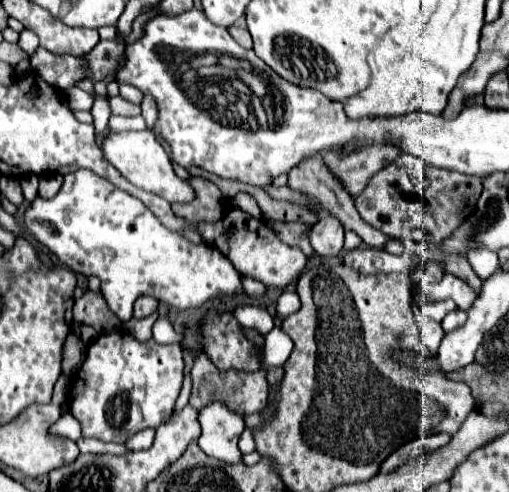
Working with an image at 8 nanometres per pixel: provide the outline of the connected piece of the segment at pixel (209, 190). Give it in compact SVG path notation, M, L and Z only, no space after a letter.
M193 176L187 180L189 184L193 184L197 196L189 202L189 204L171 204L173 212L181 218L187 218L191 222L199 222L199 220L219 220L225 212L225 198L221 194L221 190L207 178L201 176Z

